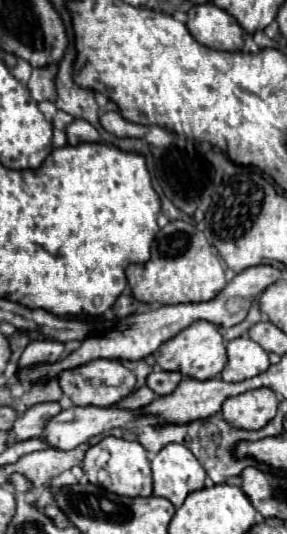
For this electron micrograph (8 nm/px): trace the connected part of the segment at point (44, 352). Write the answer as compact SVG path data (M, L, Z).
M33 340L19 358L19 370L35 366L35 364L53 364L61 360L65 354L65 344L53 340Z

